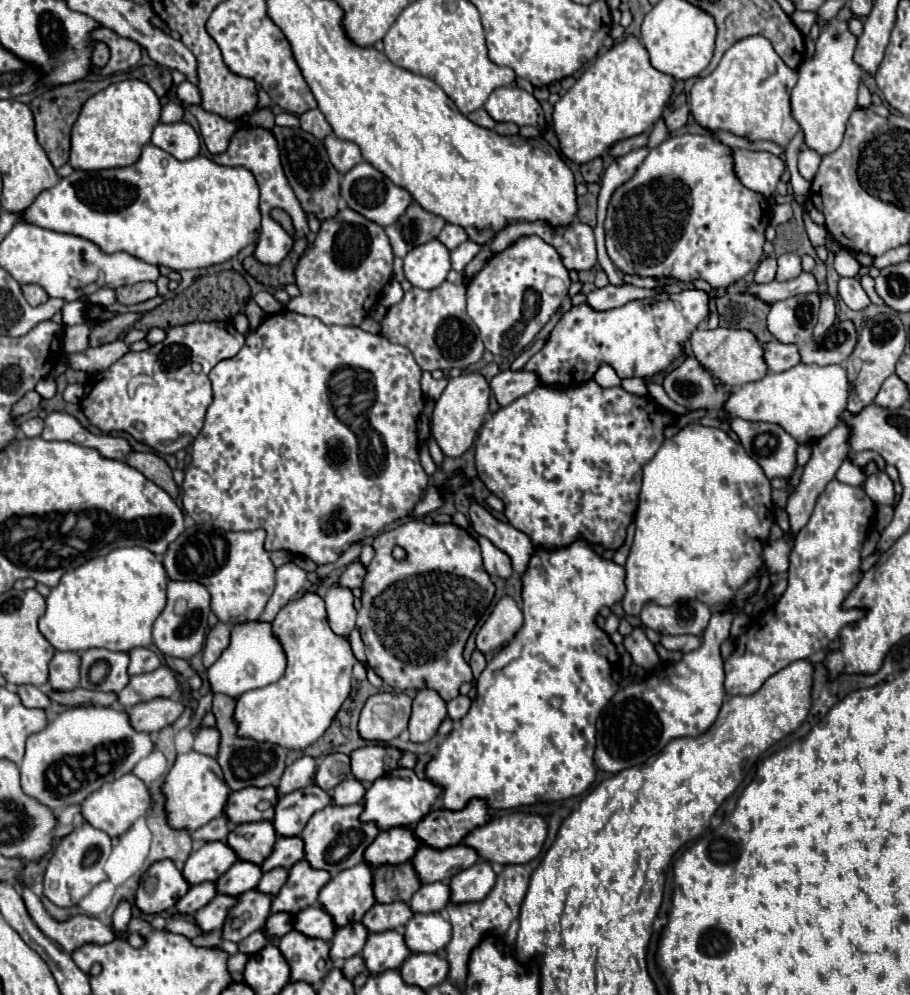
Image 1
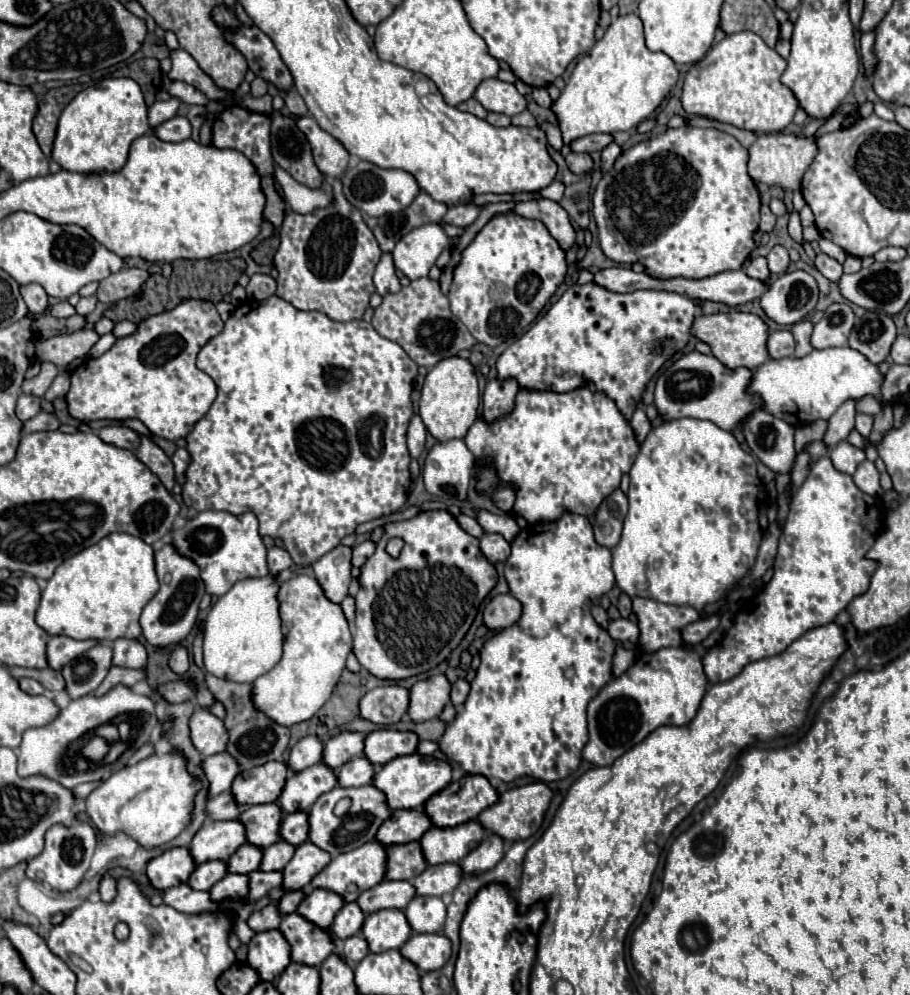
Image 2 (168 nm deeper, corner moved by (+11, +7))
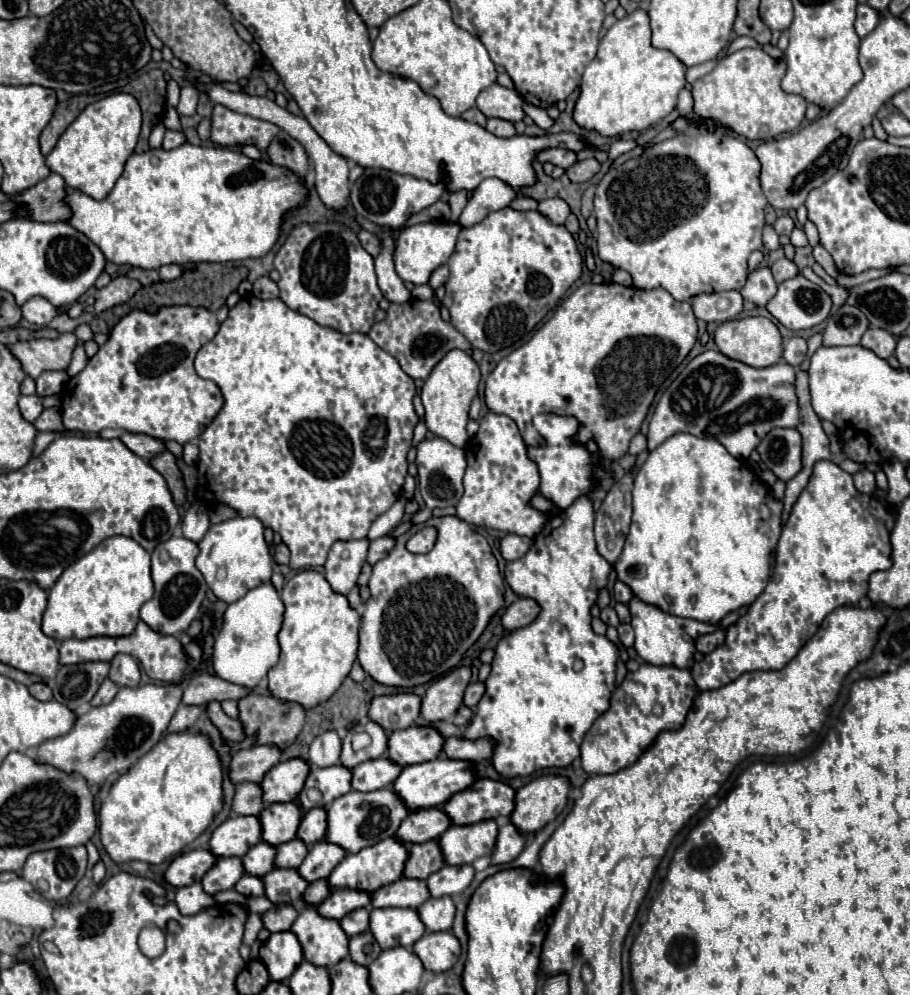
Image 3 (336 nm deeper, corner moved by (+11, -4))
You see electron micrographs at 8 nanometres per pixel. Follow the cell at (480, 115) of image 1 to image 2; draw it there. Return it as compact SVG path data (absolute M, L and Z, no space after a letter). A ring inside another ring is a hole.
M471 97L469 101L465 101L465 103L461 103L459 109L461 109L461 111L467 111L467 113L479 117L479 119L485 119L485 117L487 117L487 111L485 111L485 109L479 105L479 101L473 99L473 97Z

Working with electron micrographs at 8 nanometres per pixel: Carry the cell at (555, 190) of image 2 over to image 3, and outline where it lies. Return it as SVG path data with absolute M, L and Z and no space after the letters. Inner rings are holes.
M359 230L357 238L359 238L361 246L363 246L371 256L377 256L377 252L381 250L381 240L379 240L379 236L375 236L373 232L367 232L367 230Z

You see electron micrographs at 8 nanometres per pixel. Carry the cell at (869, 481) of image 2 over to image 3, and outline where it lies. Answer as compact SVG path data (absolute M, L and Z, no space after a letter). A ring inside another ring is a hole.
M861 470L861 472L857 472L855 476L853 476L853 480L855 480L855 488L859 490L859 492L863 492L863 494L873 494L875 492L875 476L873 476L873 472L871 470Z

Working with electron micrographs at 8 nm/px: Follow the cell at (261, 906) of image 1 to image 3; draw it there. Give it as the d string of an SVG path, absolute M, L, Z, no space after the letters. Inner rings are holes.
M273 868L265 878L265 896L273 904L283 904L299 900L307 888L307 880L297 872L297 868Z

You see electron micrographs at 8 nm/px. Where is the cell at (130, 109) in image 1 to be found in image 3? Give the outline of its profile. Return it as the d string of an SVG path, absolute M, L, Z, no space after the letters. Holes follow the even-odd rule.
M111 94L89 104L77 120L61 134L57 146L47 156L51 172L63 176L65 184L81 190L95 200L103 200L123 172L127 158L133 154L141 132L141 110L131 94Z

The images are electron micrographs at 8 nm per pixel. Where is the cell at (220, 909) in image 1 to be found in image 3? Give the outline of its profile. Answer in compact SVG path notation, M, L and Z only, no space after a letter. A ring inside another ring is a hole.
M243 874L241 880L235 884L235 890L247 896L263 896L263 880L259 876Z

